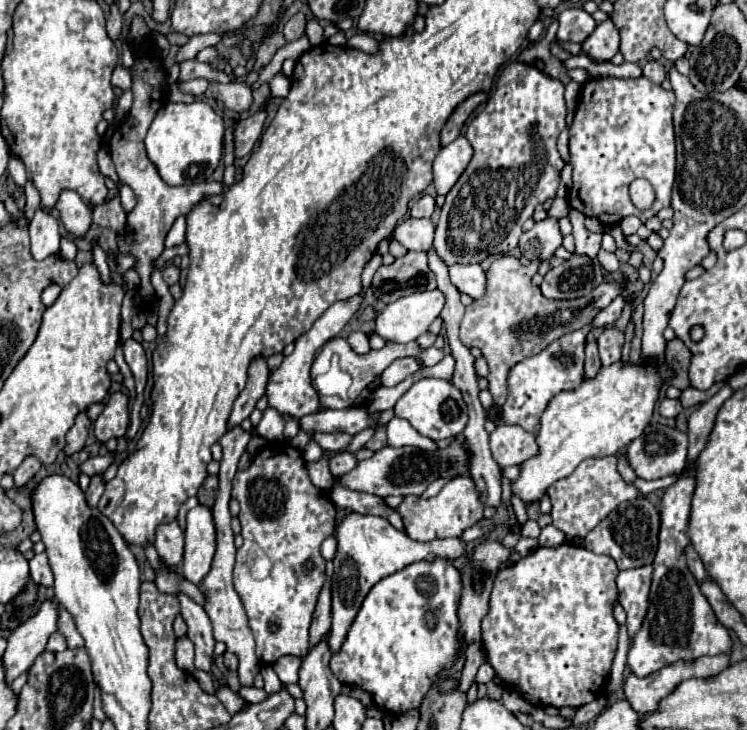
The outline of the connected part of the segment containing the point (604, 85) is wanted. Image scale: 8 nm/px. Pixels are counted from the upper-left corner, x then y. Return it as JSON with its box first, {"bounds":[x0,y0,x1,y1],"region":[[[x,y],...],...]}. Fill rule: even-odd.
{"bounds":[567,77,676,225],"region":[[[605,77],[605,79],[591,79],[589,83],[583,85],[583,95],[581,95],[581,101],[579,101],[579,107],[577,107],[577,113],[575,113],[575,121],[573,125],[569,127],[569,153],[571,153],[571,165],[573,165],[573,187],[571,187],[571,195],[567,195],[567,201],[573,209],[585,213],[587,217],[595,217],[599,219],[603,225],[615,225],[619,223],[623,217],[627,215],[637,215],[643,223],[657,215],[657,211],[661,207],[669,207],[671,203],[671,189],[673,189],[673,183],[675,183],[676,178],[676,143],[675,143],[675,133],[673,126],[673,119],[671,119],[671,113],[673,113],[675,105],[675,93],[673,91],[665,91],[661,85],[655,85],[651,83],[647,77],[637,77],[637,79],[617,79],[617,77]],[[637,177],[643,177],[643,179],[649,179],[653,189],[655,189],[655,203],[649,211],[639,211],[631,199],[629,199],[629,183]]]}

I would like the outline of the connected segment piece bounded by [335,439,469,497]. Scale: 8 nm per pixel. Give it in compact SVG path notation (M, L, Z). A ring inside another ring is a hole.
M455 439L451 443L439 443L439 445L441 447L437 453L421 451L417 447L389 447L389 445L385 445L379 451L375 451L373 457L359 461L359 465L353 471L349 471L341 477L335 477L335 483L343 485L347 489L353 489L353 491L363 491L363 493L371 493L371 495L379 495L379 497L421 495L435 477L453 479L467 469L469 455L465 453L459 439Z

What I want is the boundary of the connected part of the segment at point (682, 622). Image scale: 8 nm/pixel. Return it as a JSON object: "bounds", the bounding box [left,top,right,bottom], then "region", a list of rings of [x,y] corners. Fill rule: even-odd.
{"bounds":[627,465,731,677],"region":[[[697,465],[693,469],[683,471],[679,479],[665,489],[665,495],[659,505],[661,531],[657,555],[653,561],[655,571],[649,595],[649,611],[627,655],[627,665],[637,677],[645,677],[679,659],[695,659],[701,655],[717,655],[723,651],[731,651],[729,631],[717,621],[717,617],[713,617],[713,609],[709,601],[705,601],[701,587],[689,573],[685,561],[685,547],[691,543],[687,527],[691,517],[691,499],[695,493],[695,475]]]}

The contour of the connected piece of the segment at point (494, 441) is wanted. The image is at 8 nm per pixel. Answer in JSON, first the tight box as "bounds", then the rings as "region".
{"bounds":[491,425,537,467],"region":[[[497,425],[491,433],[491,453],[499,467],[521,465],[537,455],[537,441],[519,425]]]}

